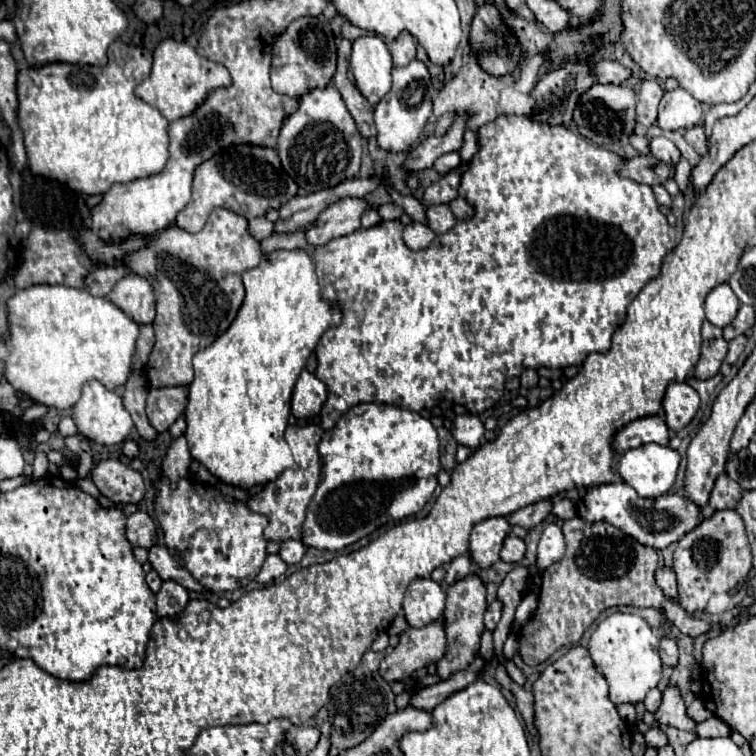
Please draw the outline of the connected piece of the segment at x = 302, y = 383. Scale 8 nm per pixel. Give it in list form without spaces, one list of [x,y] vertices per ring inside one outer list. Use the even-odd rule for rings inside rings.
[[[307,369],[301,371],[293,397],[291,397],[291,413],[295,417],[315,417],[319,415],[323,403],[327,401],[327,387]]]

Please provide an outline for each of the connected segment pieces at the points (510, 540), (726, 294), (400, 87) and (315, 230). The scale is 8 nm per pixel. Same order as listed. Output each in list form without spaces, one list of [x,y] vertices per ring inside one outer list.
[[[509,531],[507,539],[503,541],[503,549],[501,549],[501,559],[507,563],[519,563],[525,555],[525,543],[523,539],[519,539],[513,531]]]
[[[727,283],[713,287],[705,299],[705,317],[715,327],[721,327],[721,329],[735,319],[737,309],[739,309],[739,299]]]
[[[413,59],[407,67],[393,67],[393,87],[375,107],[375,125],[377,125],[377,143],[387,151],[409,151],[409,147],[419,139],[423,125],[431,117],[431,75],[427,65],[419,59]]]
[[[341,199],[339,203],[333,203],[331,207],[323,209],[319,217],[311,223],[311,227],[305,231],[305,239],[309,245],[325,245],[331,239],[343,237],[359,229],[361,213],[371,207],[365,199]]]

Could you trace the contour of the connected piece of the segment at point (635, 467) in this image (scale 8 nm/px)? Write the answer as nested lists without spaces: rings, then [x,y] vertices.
[[[647,443],[625,451],[619,457],[617,473],[641,497],[655,499],[671,489],[679,469],[679,453],[671,447]]]

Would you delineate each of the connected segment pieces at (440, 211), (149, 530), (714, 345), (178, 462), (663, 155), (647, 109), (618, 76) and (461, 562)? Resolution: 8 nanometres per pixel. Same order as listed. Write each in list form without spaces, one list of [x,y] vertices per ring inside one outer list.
[[[431,205],[427,207],[427,225],[435,233],[447,233],[455,225],[455,217],[447,205]]]
[[[143,511],[129,515],[127,517],[127,541],[131,545],[139,545],[139,547],[145,547],[145,549],[153,547],[157,543],[155,521]]]
[[[723,337],[703,341],[701,357],[699,357],[697,365],[695,365],[695,377],[697,379],[713,377],[719,371],[721,363],[725,361],[725,355],[727,355],[727,341]]]
[[[185,435],[177,437],[171,441],[167,455],[161,463],[163,475],[169,477],[171,485],[175,485],[181,477],[185,477],[189,473],[189,463],[191,463],[191,453],[189,453],[189,445],[185,441]]]
[[[653,137],[649,141],[649,149],[651,149],[651,155],[655,155],[657,159],[661,159],[669,165],[677,165],[677,161],[681,157],[679,149],[667,137]]]
[[[643,81],[637,95],[637,123],[651,127],[657,121],[657,105],[663,97],[663,89],[655,81]]]
[[[599,61],[595,67],[597,83],[615,83],[621,85],[631,77],[631,69],[621,65],[619,61]]]
[[[459,555],[459,557],[455,557],[455,559],[447,565],[445,587],[449,587],[449,585],[453,585],[455,581],[467,577],[467,575],[471,573],[471,565],[473,565],[473,561],[471,561],[469,555]]]

